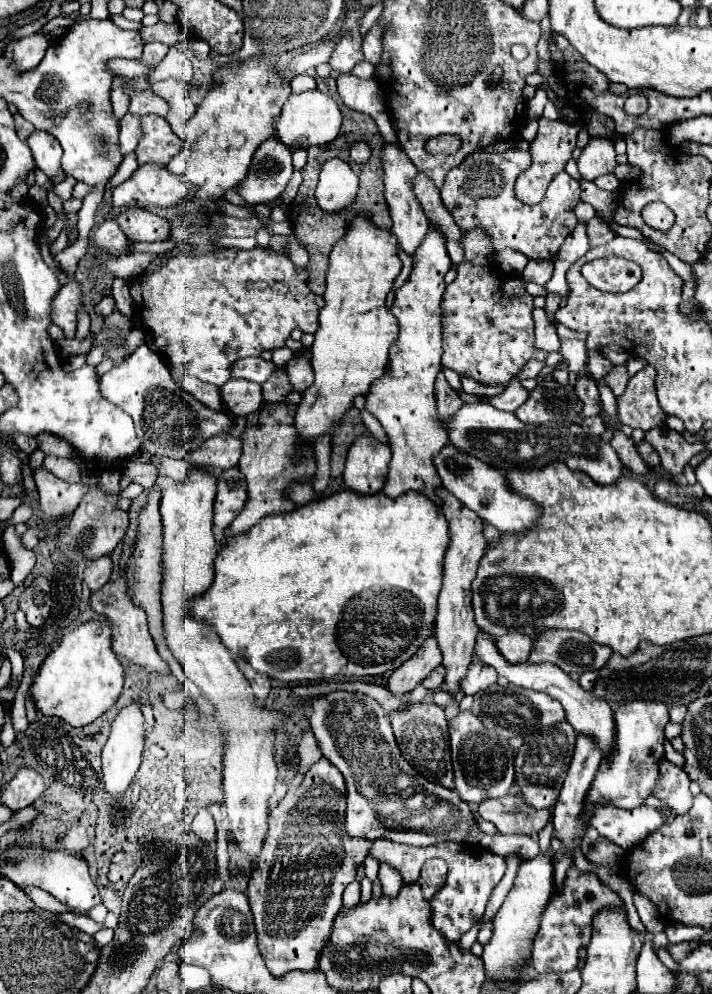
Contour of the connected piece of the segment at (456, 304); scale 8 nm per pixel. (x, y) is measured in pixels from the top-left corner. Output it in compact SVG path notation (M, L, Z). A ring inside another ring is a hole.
M470 230L462 236L464 244L464 260L458 264L456 280L446 286L442 298L442 340L444 340L444 354L442 366L452 368L456 372L464 372L476 382L486 385L507 385L530 358L544 360L546 352L534 348L534 320L532 320L532 296L524 290L524 282L518 276L510 276L498 272L492 264L494 248L488 236L482 230Z

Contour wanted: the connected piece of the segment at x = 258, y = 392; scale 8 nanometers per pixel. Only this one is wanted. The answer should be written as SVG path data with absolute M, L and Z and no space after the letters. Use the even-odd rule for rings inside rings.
M230 378L224 386L220 386L220 398L228 414L242 418L258 412L264 402L262 386L242 378Z

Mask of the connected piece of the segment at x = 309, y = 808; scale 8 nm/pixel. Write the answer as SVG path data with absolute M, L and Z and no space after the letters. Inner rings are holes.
M326 758L318 760L302 778L302 782L286 792L286 796L276 804L276 808L270 810L270 830L262 846L262 854L258 860L256 870L252 872L252 878L248 882L248 898L250 908L256 922L256 934L258 934L258 946L266 960L266 966L272 976L284 976L292 970L310 972L318 964L318 956L322 944L326 944L332 922L342 906L342 894L344 888L356 878L356 868L366 860L366 854L370 852L368 838L350 838L342 826L342 818L346 816L346 782L332 766L326 762ZM286 868L292 868L298 872L298 880L286 880Z

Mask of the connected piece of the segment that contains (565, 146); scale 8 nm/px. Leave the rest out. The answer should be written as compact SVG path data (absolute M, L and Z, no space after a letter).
M540 118L540 128L538 134L534 138L534 142L530 144L530 154L532 154L532 166L528 170L524 170L518 176L516 182L516 198L526 202L526 204L538 204L544 194L546 194L546 186L554 180L554 174L562 172L566 162L572 158L572 152L576 148L576 138L578 138L578 126L576 124L568 124L564 120L546 120Z

